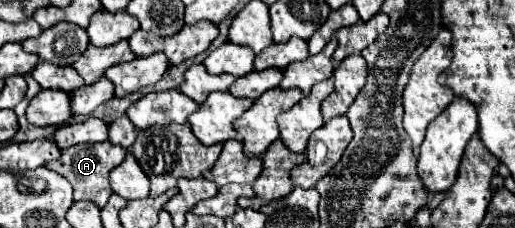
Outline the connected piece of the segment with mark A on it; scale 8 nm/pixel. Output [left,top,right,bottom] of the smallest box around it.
[44,141,126,209]

